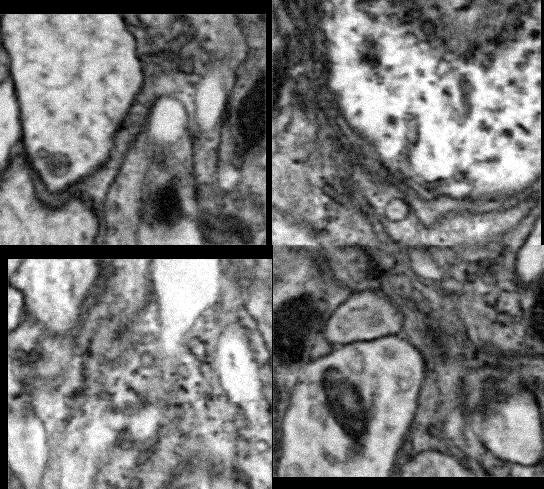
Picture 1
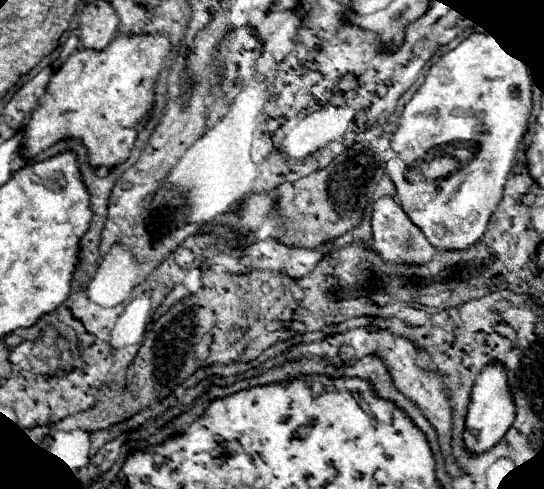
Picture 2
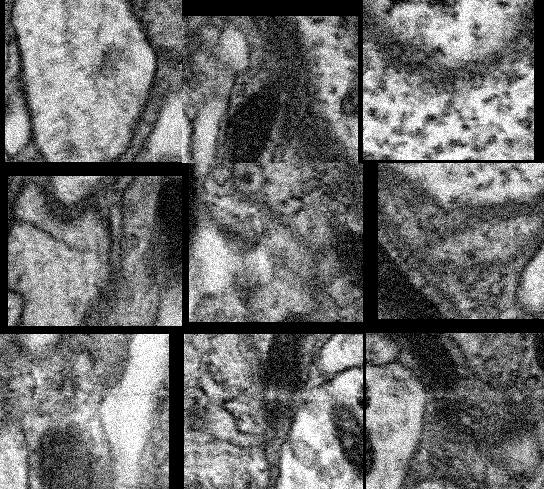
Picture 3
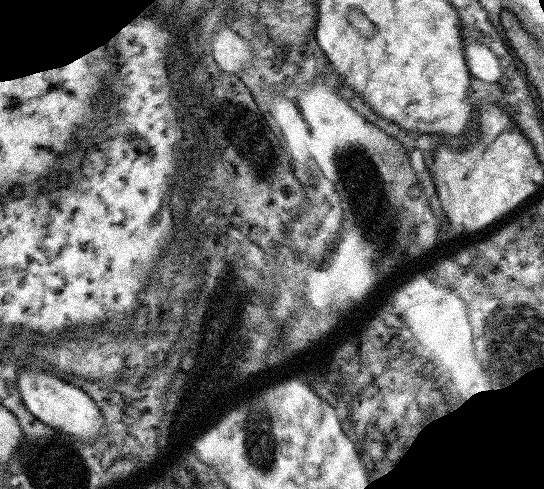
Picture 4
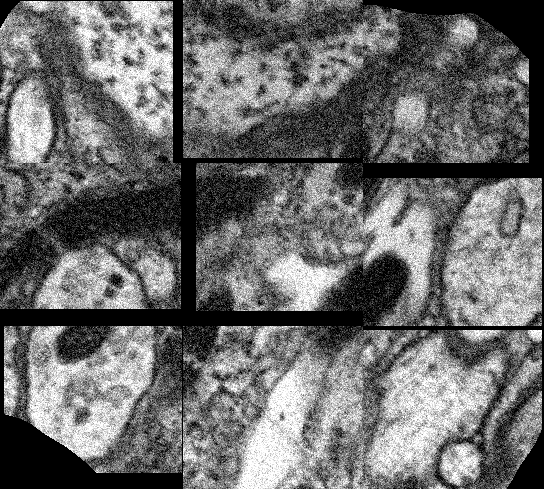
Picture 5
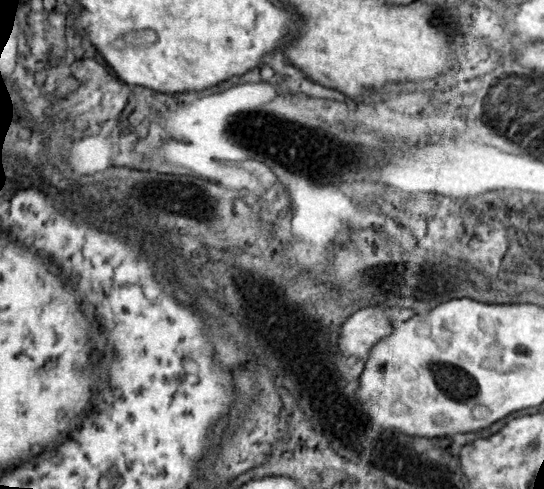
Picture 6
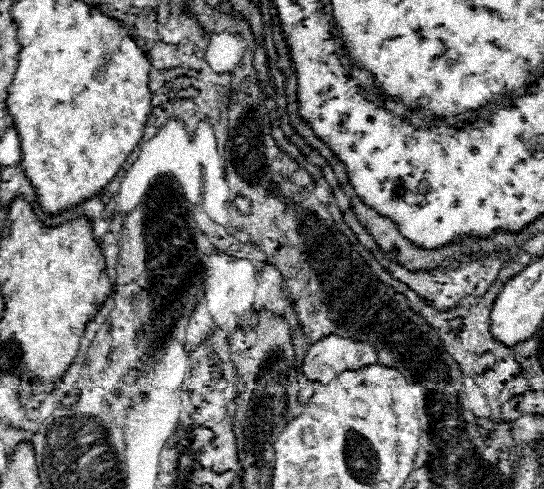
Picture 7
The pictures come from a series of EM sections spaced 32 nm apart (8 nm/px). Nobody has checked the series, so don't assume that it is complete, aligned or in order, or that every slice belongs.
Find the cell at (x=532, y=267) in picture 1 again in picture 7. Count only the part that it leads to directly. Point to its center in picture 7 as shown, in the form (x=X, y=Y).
(x=524, y=299)

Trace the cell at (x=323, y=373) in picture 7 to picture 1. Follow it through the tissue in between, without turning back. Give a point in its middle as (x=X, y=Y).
(x=367, y=314)

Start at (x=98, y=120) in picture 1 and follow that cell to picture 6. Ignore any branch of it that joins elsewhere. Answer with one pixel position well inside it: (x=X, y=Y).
(x=168, y=22)

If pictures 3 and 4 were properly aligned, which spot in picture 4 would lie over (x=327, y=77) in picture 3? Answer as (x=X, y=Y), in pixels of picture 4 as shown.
(x=150, y=110)

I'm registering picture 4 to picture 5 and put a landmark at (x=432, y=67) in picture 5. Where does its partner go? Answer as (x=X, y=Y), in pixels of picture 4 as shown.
(x=206, y=12)

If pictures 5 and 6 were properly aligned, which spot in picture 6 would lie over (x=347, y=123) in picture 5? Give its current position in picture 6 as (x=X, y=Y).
(x=137, y=222)

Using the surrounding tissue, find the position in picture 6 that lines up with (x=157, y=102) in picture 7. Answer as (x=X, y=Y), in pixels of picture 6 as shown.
(x=162, y=99)

